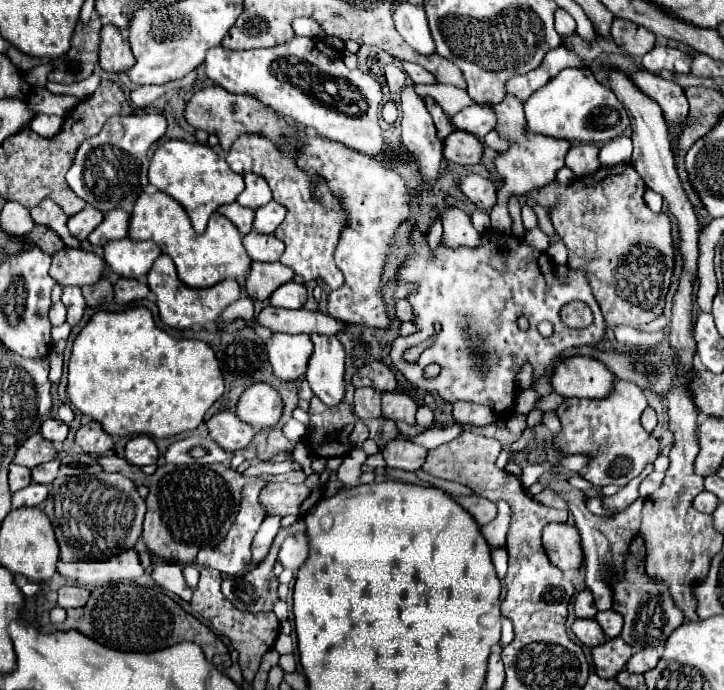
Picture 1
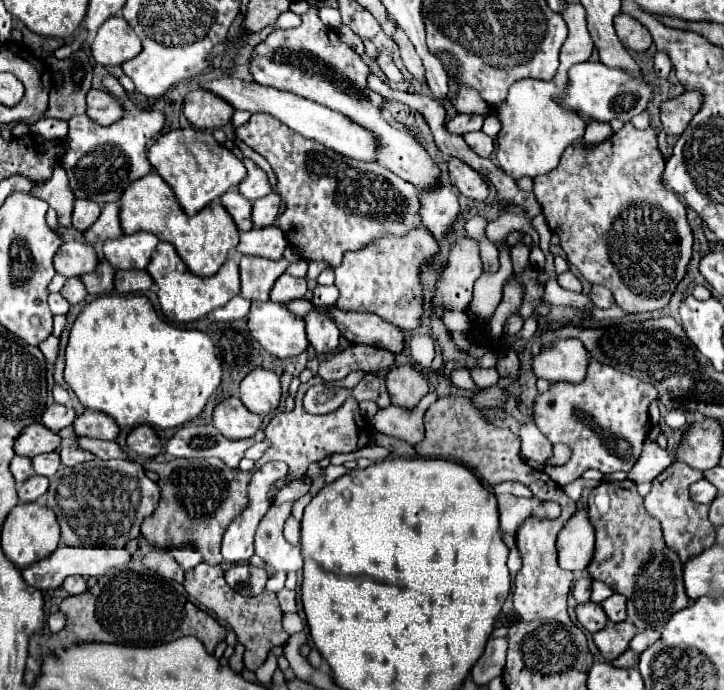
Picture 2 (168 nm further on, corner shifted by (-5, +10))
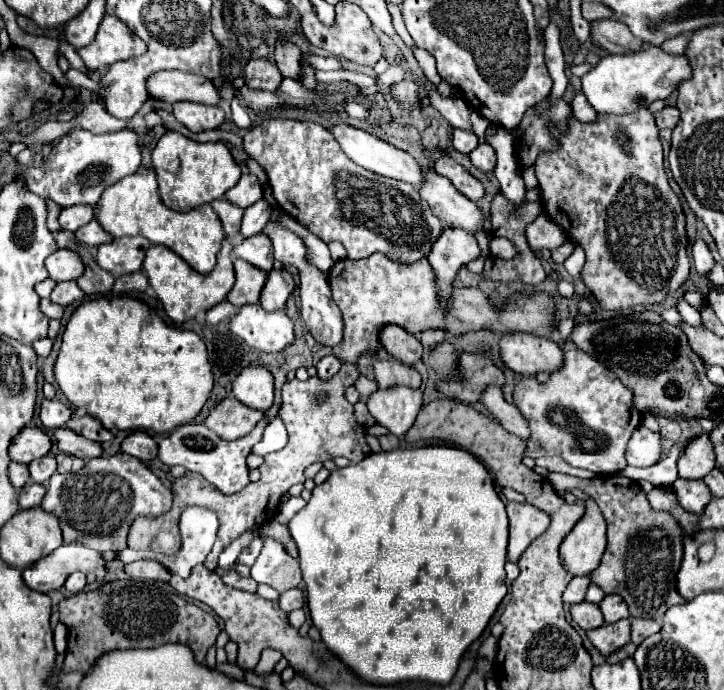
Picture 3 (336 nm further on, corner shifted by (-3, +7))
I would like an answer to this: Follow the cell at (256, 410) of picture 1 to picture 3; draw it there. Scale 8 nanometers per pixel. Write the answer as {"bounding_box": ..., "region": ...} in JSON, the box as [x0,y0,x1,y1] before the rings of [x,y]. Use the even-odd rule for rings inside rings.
{"bounding_box":[232,366,274,410],"region":[[[248,366],[236,376],[232,392],[248,408],[268,410],[274,402],[274,378],[264,366]]]}

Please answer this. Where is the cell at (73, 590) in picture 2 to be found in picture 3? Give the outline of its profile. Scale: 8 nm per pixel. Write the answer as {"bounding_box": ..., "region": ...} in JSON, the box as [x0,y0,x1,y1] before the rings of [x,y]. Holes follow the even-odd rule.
{"bounding_box":[64,572,86,594],"region":[[[74,572],[74,574],[70,574],[68,580],[66,580],[66,584],[64,584],[64,588],[66,588],[68,592],[72,592],[72,594],[80,592],[84,586],[86,586],[86,576],[84,576],[82,572]]]}

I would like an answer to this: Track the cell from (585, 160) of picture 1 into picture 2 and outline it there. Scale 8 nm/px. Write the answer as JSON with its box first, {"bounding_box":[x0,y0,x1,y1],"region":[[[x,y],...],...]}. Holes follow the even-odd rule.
{"bounding_box":[584,121,612,147],"region":[[[590,121],[588,127],[586,127],[586,133],[584,133],[584,145],[586,147],[594,147],[602,141],[606,141],[608,137],[612,137],[612,127],[610,123],[600,123],[600,121]]]}

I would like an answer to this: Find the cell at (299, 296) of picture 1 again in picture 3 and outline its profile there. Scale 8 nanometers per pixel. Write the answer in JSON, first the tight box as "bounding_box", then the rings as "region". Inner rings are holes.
{"bounding_box":[260,270,294,312],"region":[[[272,270],[268,272],[268,280],[260,294],[260,306],[268,312],[282,310],[288,296],[294,292],[294,280],[288,280],[290,270]]]}

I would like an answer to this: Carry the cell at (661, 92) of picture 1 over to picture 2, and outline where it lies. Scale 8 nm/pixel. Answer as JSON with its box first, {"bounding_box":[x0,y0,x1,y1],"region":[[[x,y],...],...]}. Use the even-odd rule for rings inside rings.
{"bounding_box":[654,53,672,79],"region":[[[656,53],[656,57],[654,57],[654,73],[656,73],[656,77],[668,79],[670,71],[672,71],[672,63],[670,63],[668,55],[666,53]]]}

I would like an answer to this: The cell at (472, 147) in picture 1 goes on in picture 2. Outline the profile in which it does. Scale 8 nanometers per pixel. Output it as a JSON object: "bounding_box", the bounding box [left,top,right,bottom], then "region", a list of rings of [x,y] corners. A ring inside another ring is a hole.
{"bounding_box":[464,131,494,157],"region":[[[474,131],[474,133],[466,133],[464,141],[468,143],[468,147],[472,151],[476,151],[480,157],[490,157],[494,151],[494,139],[488,137],[484,131]]]}

